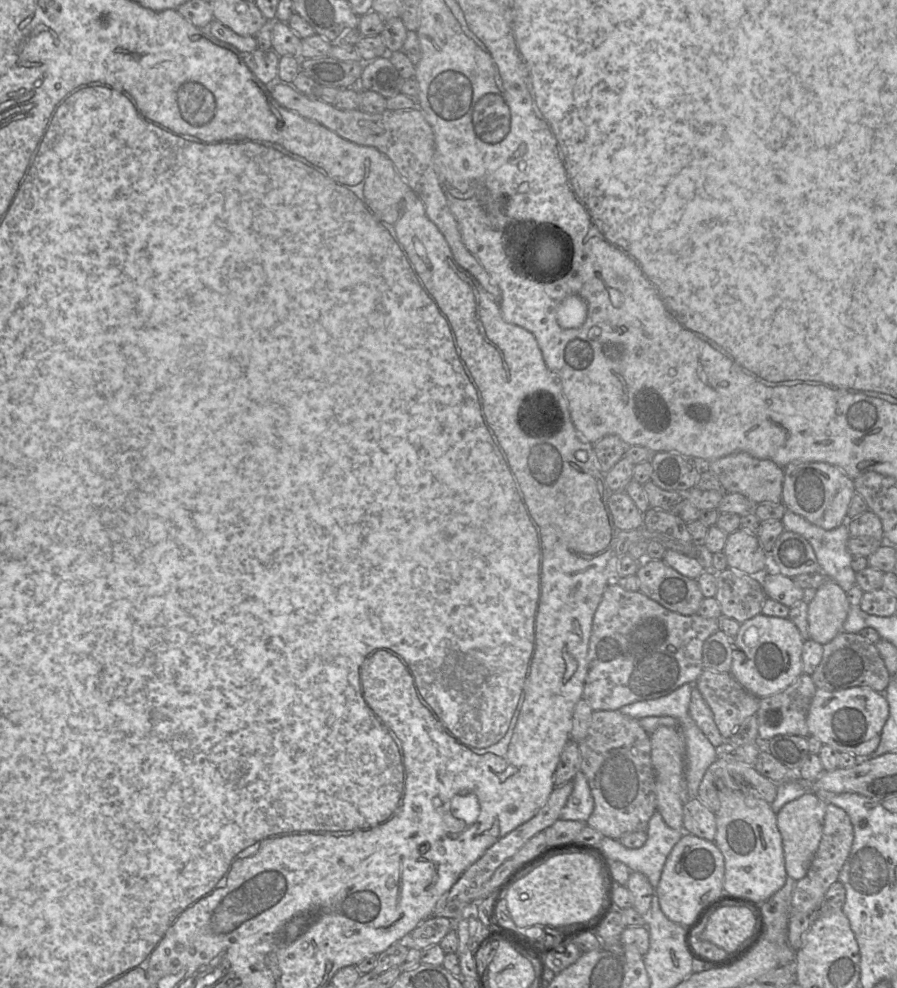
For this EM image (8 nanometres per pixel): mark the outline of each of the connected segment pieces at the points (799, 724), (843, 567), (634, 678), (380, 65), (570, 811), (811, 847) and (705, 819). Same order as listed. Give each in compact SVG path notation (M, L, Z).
M802 673L784 690L774 695L760 698L759 708L756 712L758 720L757 741L766 743L776 735L810 736L807 727L807 715L816 690L817 687L811 675Z
M786 510L781 519L784 530L803 536L812 546L820 571L835 581L847 594L856 585L856 572L851 566L852 554L847 549L850 533L847 524L826 530L803 516Z
M619 584L607 585L593 618L588 649L588 674L586 676L582 697L589 703L593 711L619 710L621 707L637 701L666 696L684 684L695 684L696 680L704 670L702 663L703 644L707 638L719 630L719 619L704 618L698 614L681 615L666 609L640 591L627 591Z
M382 56L364 63L357 86L375 91L387 99L401 93L403 81L388 56Z
M581 770L576 773L573 782L573 791L560 812L560 819L586 822L594 810L594 799Z
M806 793L785 804L776 814L777 826L782 836L785 870L787 876L795 881L802 879L807 874L819 847L825 811L826 802L821 797L815 793Z
M698 798L688 800L683 806L683 831L699 838L714 841L716 815Z

